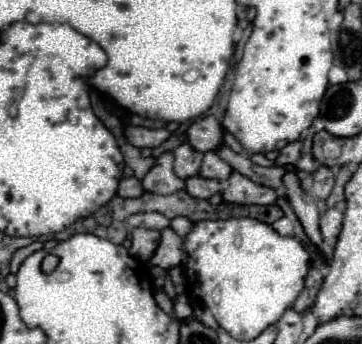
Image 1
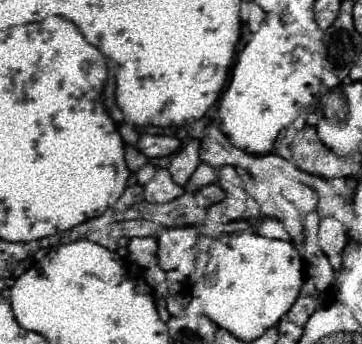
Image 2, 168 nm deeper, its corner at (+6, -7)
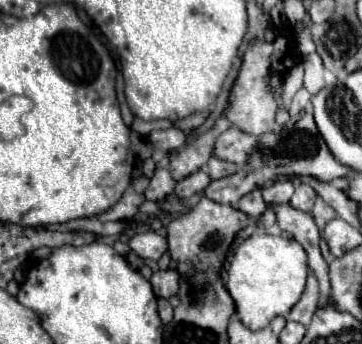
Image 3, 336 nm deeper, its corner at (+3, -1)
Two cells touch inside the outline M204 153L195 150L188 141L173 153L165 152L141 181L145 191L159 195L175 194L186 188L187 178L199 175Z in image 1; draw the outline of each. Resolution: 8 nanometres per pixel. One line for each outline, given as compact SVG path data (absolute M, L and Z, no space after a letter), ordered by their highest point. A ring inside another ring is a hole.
M185 141L173 151L173 155L176 176L187 180L187 178L199 175L204 153L195 150L188 141Z
M165 152L158 159L148 174L141 181L145 191L159 195L175 194L186 188L186 180L174 173L174 155Z

